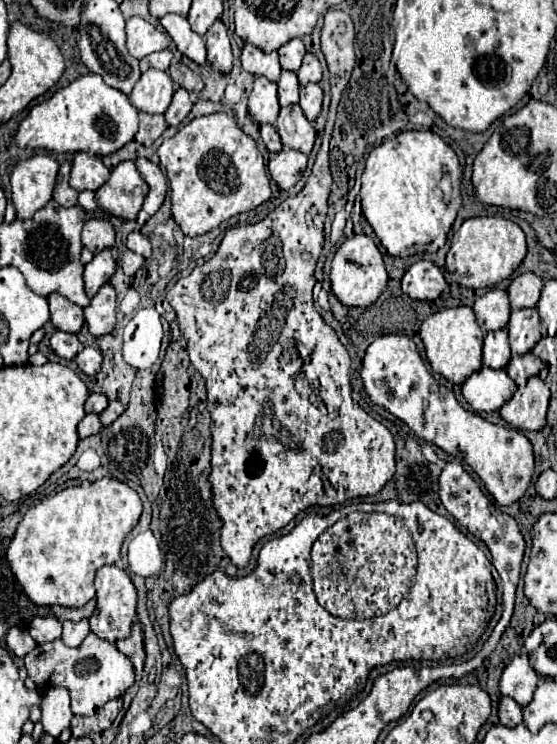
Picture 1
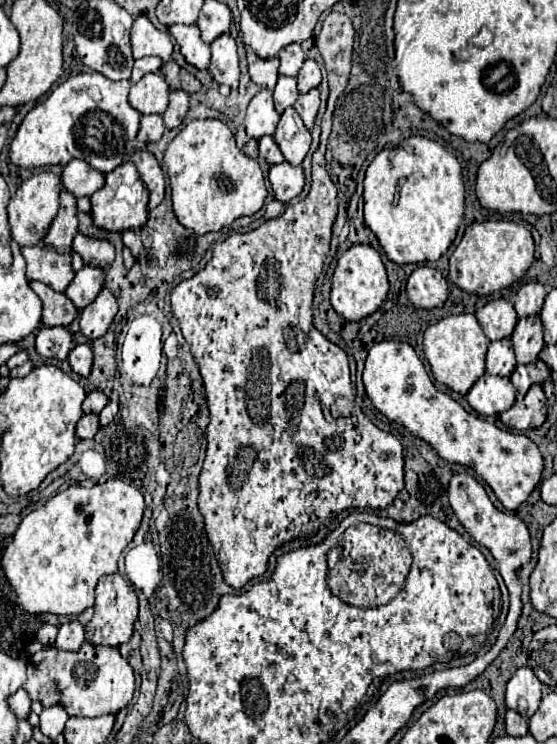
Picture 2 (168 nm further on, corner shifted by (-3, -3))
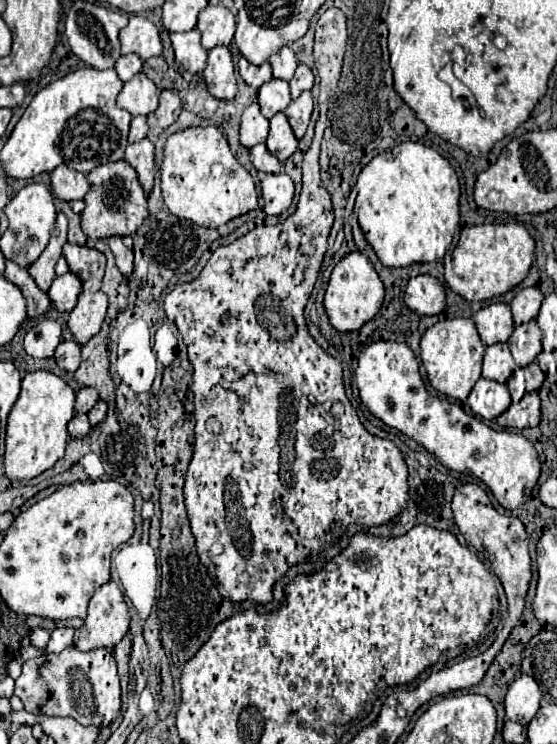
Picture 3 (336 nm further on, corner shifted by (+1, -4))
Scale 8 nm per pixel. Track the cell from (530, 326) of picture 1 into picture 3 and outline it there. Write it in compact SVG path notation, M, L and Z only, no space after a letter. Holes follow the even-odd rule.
M529 321L525 325L515 327L515 331L507 343L509 343L513 359L519 367L527 367L541 353L541 339L541 329L537 327L535 321Z

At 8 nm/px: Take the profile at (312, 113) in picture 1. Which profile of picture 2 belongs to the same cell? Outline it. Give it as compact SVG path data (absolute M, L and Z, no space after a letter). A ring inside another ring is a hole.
M313 88L307 94L299 94L299 98L297 98L293 108L299 112L299 116L303 118L305 126L311 130L313 122L315 122L315 116L317 116L317 110L319 110L319 90Z

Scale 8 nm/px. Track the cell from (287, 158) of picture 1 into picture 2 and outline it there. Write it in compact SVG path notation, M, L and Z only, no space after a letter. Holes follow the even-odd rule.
M289 162L273 164L269 170L269 182L275 198L281 202L289 202L291 198L301 194L305 184L305 172L301 170L301 166L293 166Z

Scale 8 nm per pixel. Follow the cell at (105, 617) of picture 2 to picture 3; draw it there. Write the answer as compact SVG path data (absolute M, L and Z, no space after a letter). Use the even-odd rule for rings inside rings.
M115 581L105 583L89 601L83 629L75 631L75 647L93 651L99 647L113 649L129 629L129 609L125 597Z

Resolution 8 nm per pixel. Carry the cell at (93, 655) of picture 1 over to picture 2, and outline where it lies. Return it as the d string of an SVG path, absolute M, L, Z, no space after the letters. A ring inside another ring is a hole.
M83 642L77 652L49 646L29 658L27 682L23 688L29 692L31 700L39 700L43 708L61 704L69 716L95 718L111 712L115 714L131 702L135 692L135 674L131 664L119 654L117 648L111 646Z

